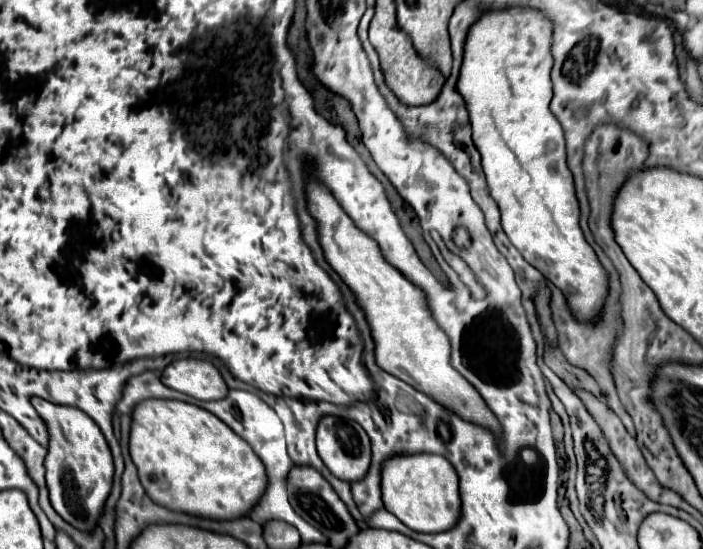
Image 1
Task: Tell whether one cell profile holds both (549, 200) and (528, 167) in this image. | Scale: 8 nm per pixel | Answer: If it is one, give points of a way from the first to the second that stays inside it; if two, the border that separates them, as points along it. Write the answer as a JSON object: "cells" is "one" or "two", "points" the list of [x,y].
{"cells":"one","points":[[551,191]]}

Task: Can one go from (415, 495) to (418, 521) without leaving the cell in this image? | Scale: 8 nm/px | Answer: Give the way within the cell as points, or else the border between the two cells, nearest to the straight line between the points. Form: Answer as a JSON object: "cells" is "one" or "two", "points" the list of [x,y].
{"cells":"one","points":[[417,508]]}

